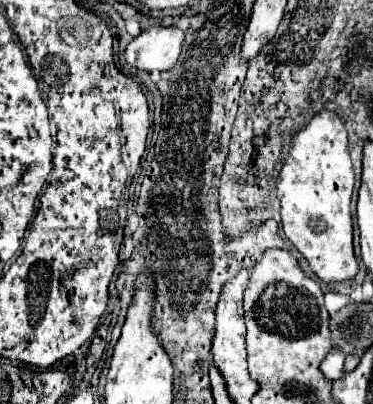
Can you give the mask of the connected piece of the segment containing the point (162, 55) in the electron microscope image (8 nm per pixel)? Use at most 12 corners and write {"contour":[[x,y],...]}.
{"contour":[[151,26],[127,44],[125,60],[145,72],[171,70],[183,30]]}

